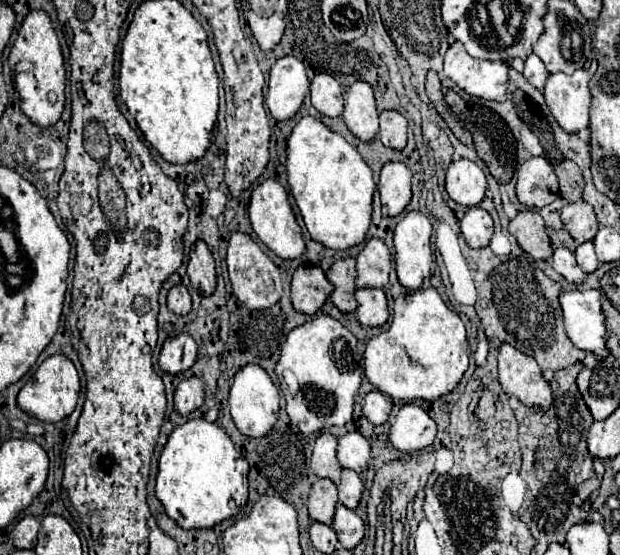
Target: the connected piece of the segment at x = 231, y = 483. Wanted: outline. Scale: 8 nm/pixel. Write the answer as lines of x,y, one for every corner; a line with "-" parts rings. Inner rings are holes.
195,418
195,420
185,422
183,426
175,428
169,434
167,444
159,456
155,496
165,506
167,516
173,518
181,528
185,528
185,530
189,530
189,528
213,528
221,520
235,516
247,504
247,472
249,472
249,464
237,452
235,444
227,436
227,432
215,422

